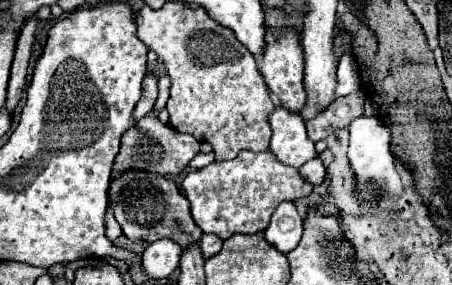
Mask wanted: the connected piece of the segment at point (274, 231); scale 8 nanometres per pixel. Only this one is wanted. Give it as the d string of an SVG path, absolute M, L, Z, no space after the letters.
M285 201L275 209L271 223L265 229L265 239L273 243L281 253L289 253L297 247L301 233L303 233L303 219L299 217L295 203Z

